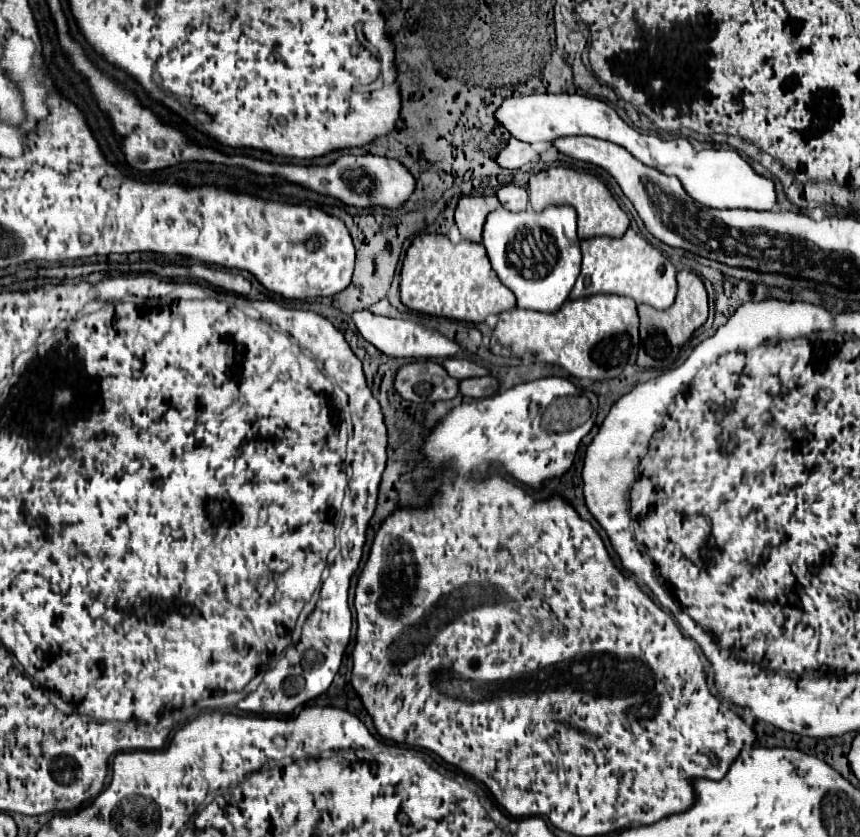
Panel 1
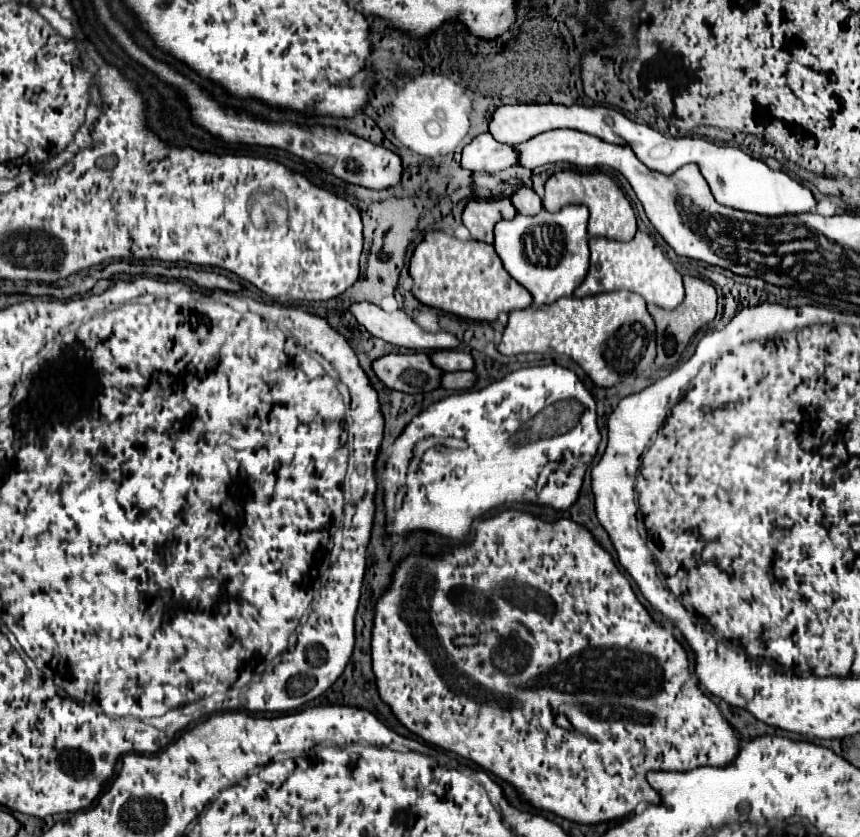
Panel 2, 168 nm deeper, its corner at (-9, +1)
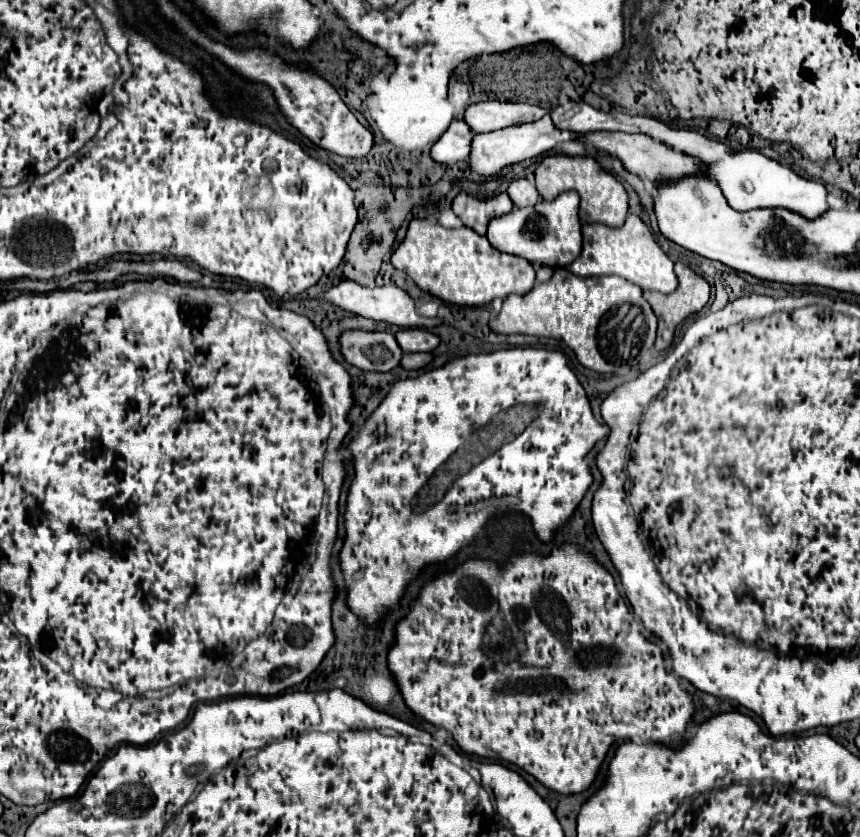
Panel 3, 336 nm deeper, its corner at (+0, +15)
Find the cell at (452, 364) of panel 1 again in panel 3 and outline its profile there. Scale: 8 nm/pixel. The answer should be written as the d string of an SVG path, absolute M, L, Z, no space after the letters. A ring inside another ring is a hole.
M417 328L401 330L395 334L395 338L399 340L403 352L433 352L441 344L441 338L437 334Z

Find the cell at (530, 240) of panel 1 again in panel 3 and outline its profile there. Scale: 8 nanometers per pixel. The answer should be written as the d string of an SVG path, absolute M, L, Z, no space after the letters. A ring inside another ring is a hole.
M563 192L551 202L539 202L527 208L513 208L511 212L491 220L487 240L499 252L525 258L535 268L565 268L581 252L581 222L577 216L579 194Z

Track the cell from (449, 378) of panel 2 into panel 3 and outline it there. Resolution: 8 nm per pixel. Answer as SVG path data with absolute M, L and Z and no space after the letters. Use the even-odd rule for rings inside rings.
M407 354L403 358L403 368L407 368L407 370L423 370L425 366L429 366L429 362L433 362L431 354Z

